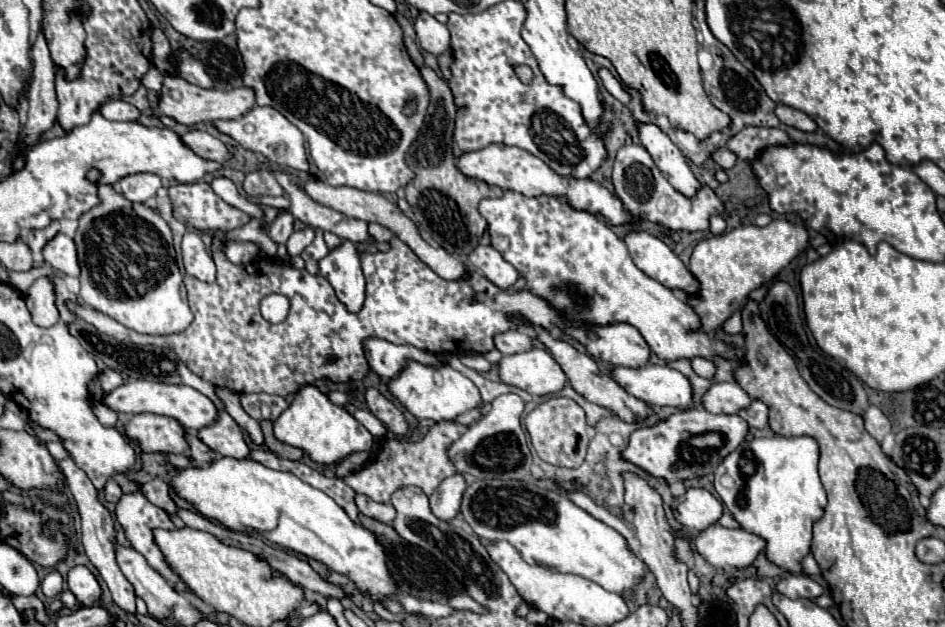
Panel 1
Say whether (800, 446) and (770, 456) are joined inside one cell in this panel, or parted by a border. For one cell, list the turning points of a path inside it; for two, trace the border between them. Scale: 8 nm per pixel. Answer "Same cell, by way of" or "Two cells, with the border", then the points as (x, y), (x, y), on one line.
Same cell, by way of (785, 452)

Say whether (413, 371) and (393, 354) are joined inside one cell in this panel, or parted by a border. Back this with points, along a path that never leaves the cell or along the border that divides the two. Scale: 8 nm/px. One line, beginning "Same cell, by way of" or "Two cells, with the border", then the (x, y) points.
Two cells, with the border (390, 379), (398, 375), (408, 361), (418, 361), (418, 363), (423, 363), (424, 365), (443, 365), (445, 362)

